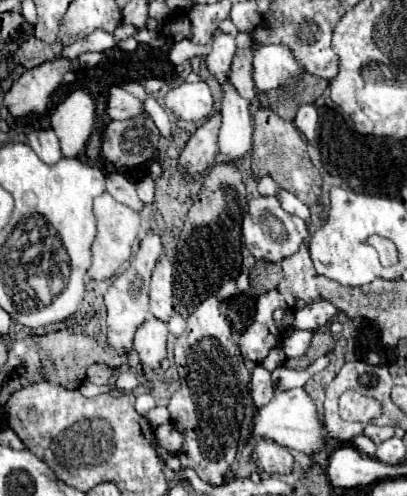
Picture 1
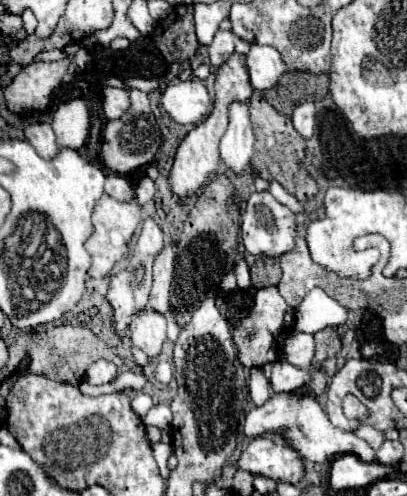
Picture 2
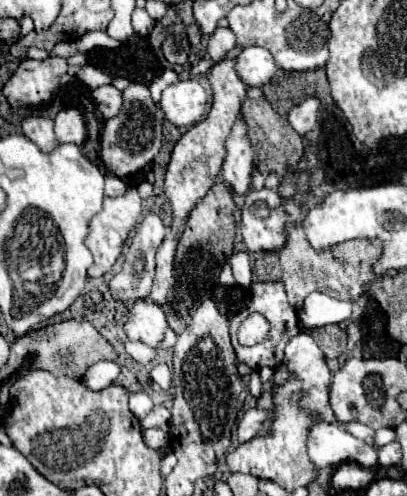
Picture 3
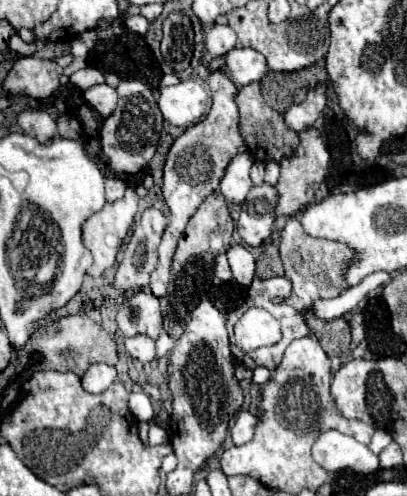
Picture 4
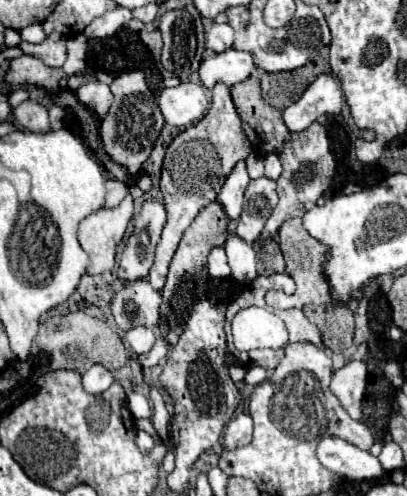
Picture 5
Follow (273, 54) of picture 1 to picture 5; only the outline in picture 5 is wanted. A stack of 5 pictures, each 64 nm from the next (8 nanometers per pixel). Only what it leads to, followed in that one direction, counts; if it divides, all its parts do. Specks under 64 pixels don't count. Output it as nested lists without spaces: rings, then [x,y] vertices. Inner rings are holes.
[[[224,50],[220,54],[210,54],[200,64],[200,82],[206,88],[214,88],[218,82],[228,86],[246,80],[256,72],[254,60],[248,52],[240,50]]]

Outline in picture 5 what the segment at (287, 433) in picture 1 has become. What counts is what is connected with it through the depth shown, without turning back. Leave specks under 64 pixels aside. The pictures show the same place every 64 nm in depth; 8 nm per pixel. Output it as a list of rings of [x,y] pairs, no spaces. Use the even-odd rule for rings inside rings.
[[[238,414],[234,416],[228,426],[224,428],[222,436],[222,450],[234,450],[242,448],[252,440],[252,418],[248,414]],[[322,438],[318,444],[318,460],[332,472],[354,480],[378,480],[384,476],[384,470],[370,452],[362,452],[352,444],[346,444],[340,438]]]

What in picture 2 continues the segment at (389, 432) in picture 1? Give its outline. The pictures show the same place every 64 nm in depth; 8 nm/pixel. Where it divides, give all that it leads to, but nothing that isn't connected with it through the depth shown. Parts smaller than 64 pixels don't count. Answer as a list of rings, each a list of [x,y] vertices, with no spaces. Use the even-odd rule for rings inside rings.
[[[360,424],[360,428],[356,428],[354,434],[360,436],[360,438],[364,438],[372,448],[380,448],[382,442],[384,442],[382,432],[376,430],[376,428],[372,428],[372,426],[366,426],[366,424]]]

